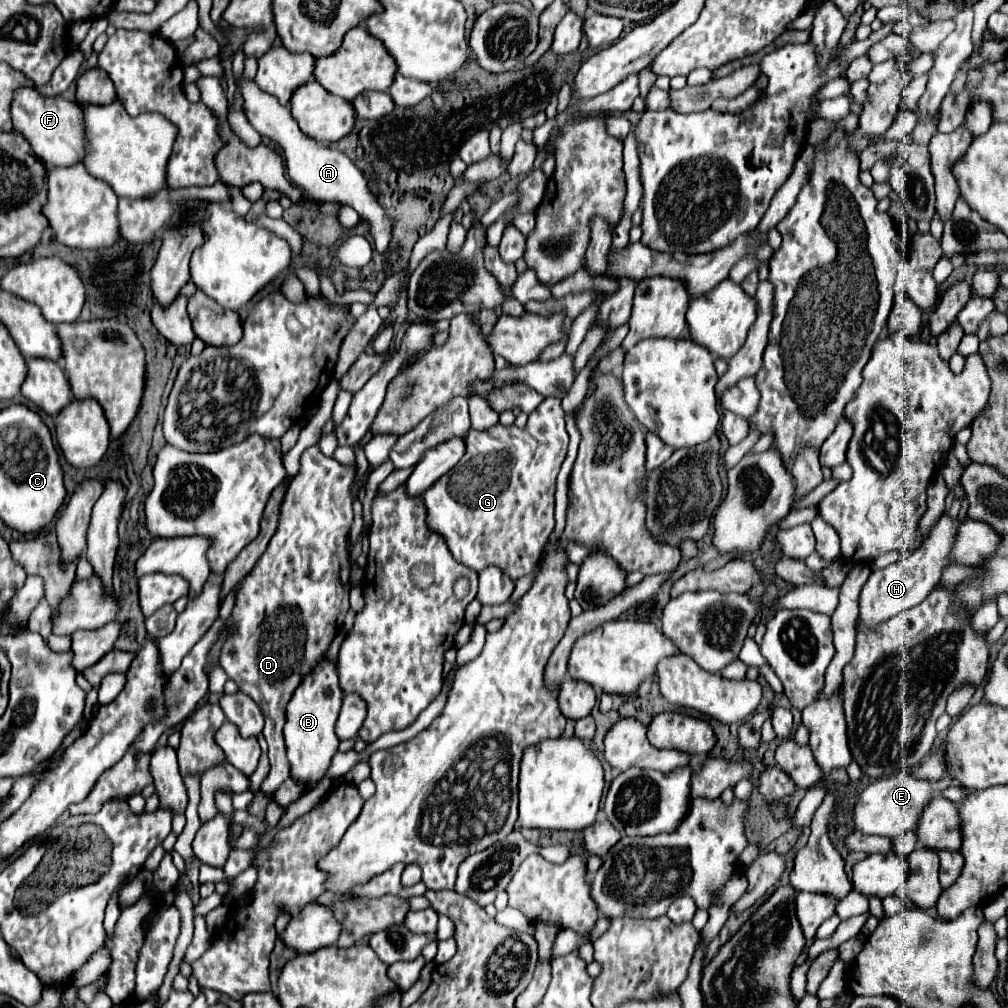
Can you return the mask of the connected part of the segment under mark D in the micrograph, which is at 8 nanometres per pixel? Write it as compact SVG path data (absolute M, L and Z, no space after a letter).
M310 446L302 452L300 458L300 472L286 488L282 506L280 506L280 520L276 534L272 536L266 552L256 562L256 566L246 574L246 578L238 584L234 610L228 618L230 634L220 650L220 666L228 674L230 680L236 682L240 692L248 694L262 710L264 716L264 736L268 742L268 756L270 756L270 774L262 784L262 792L276 792L278 786L290 778L290 764L286 760L286 746L284 746L284 708L298 688L298 682L314 668L318 658L322 658L338 634L344 616L350 608L348 604L348 576L350 576L350 562L346 552L348 530L352 526L352 496L350 496L350 482L354 480L356 468L346 468L338 464L334 458L326 458L318 446Z

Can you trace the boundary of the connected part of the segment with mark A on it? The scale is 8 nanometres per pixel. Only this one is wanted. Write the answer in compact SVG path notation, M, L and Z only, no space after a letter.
M242 78L242 98L244 98L244 108L246 108L250 124L262 136L276 142L282 148L282 152L286 154L284 158L286 158L286 168L288 168L290 180L296 182L296 186L304 188L306 194L310 194L318 200L336 200L336 202L344 202L344 204L352 206L370 224L372 236L374 236L374 248L378 254L384 256L388 242L390 242L392 220L386 216L384 208L376 202L376 198L368 190L364 174L352 164L352 160L346 154L342 154L340 150L332 150L332 148L320 144L318 140L302 134L302 130L298 128L298 122L292 118L290 108L276 102L274 96L258 90L256 82Z

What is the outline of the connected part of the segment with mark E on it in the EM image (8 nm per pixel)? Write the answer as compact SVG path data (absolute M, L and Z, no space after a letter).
M898 772L894 776L880 778L860 794L854 808L854 826L864 834L876 834L886 838L894 838L908 830L916 830L920 814L934 798L934 792L942 792L952 784L954 784L952 776L944 776L940 780L924 780L916 778L910 772Z

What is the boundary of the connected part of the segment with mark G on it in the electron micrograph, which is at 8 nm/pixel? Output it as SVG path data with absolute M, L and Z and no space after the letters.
M546 398L538 410L528 414L524 430L516 426L496 424L490 430L470 430L466 436L466 454L450 468L426 494L422 494L426 506L428 528L442 536L456 562L474 572L482 572L488 566L500 568L512 580L530 574L542 554L554 530L554 490L560 464L566 456L568 432L564 428L564 410L558 398Z

